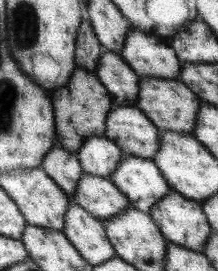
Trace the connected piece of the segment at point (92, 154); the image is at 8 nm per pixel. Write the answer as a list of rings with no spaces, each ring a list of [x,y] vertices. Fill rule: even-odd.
[[[96,136],[86,137],[76,153],[83,173],[104,179],[110,177],[123,156],[115,143],[108,141],[108,138]]]

